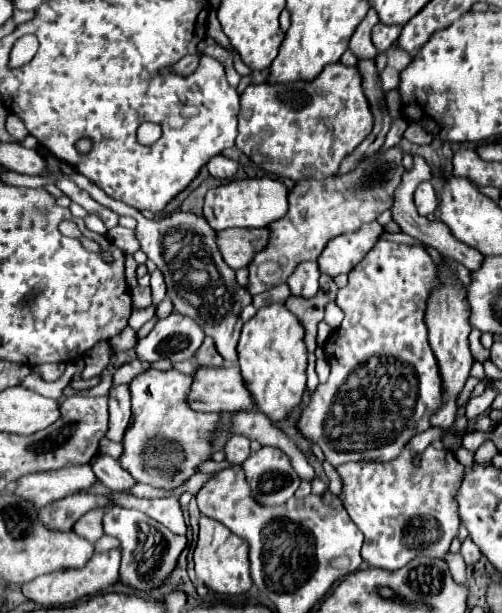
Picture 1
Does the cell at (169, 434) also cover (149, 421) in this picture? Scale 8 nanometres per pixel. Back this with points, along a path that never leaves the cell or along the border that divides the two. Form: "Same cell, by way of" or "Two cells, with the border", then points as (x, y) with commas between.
Same cell, by way of (158, 430)

